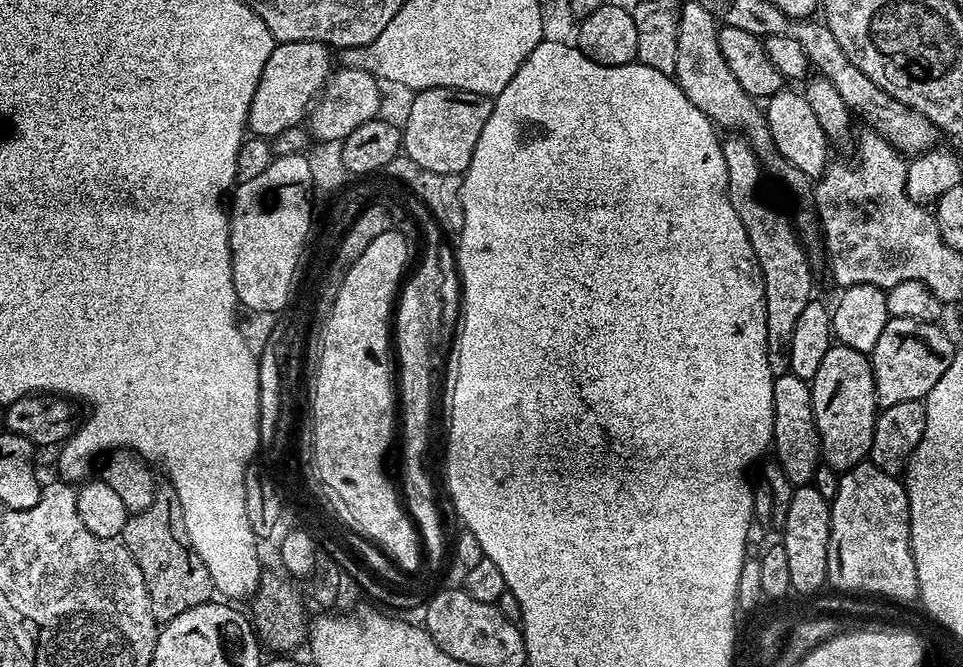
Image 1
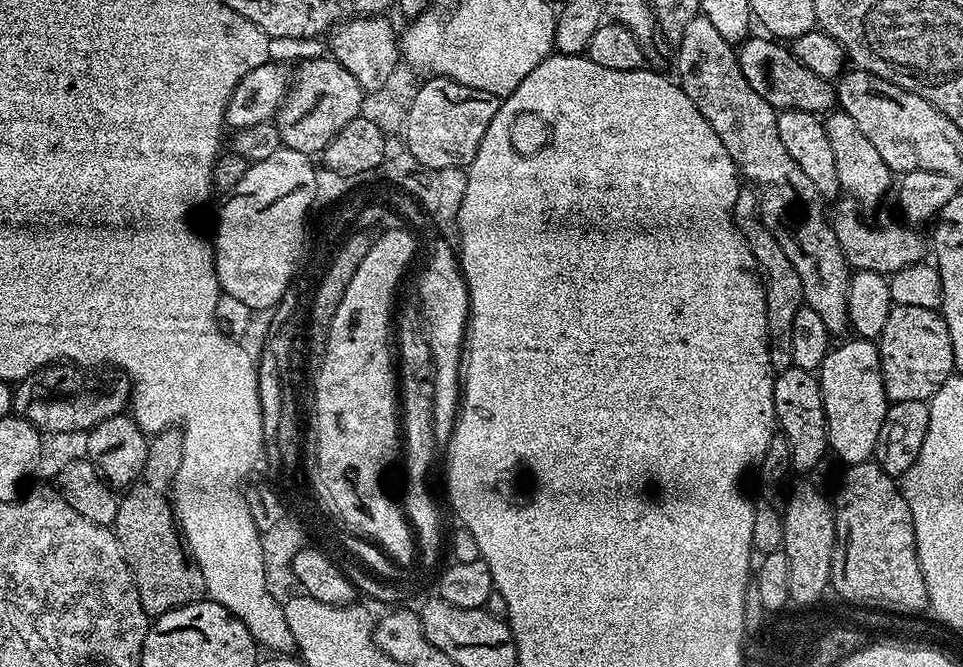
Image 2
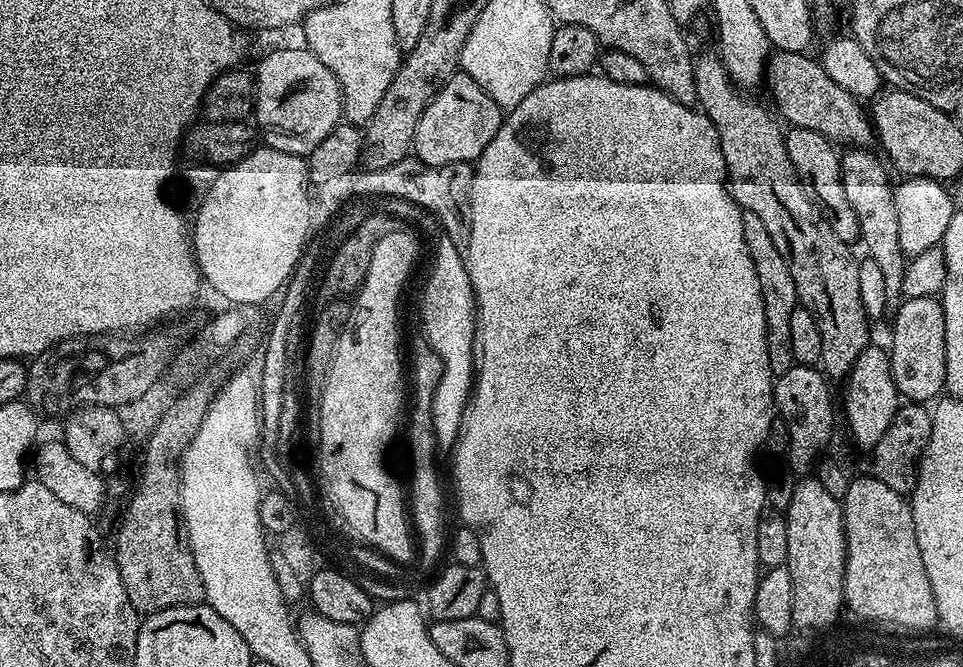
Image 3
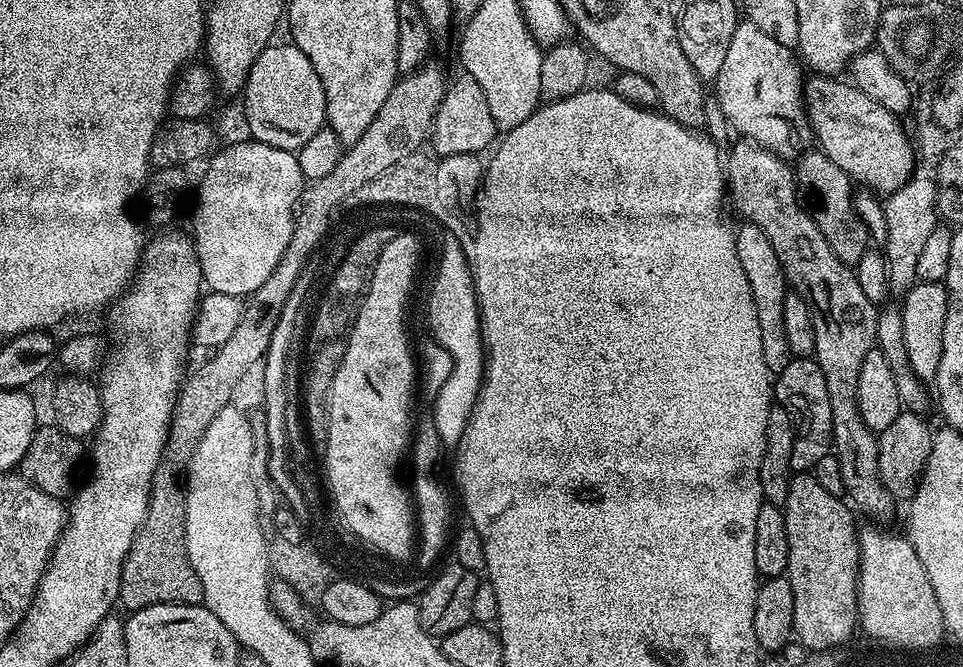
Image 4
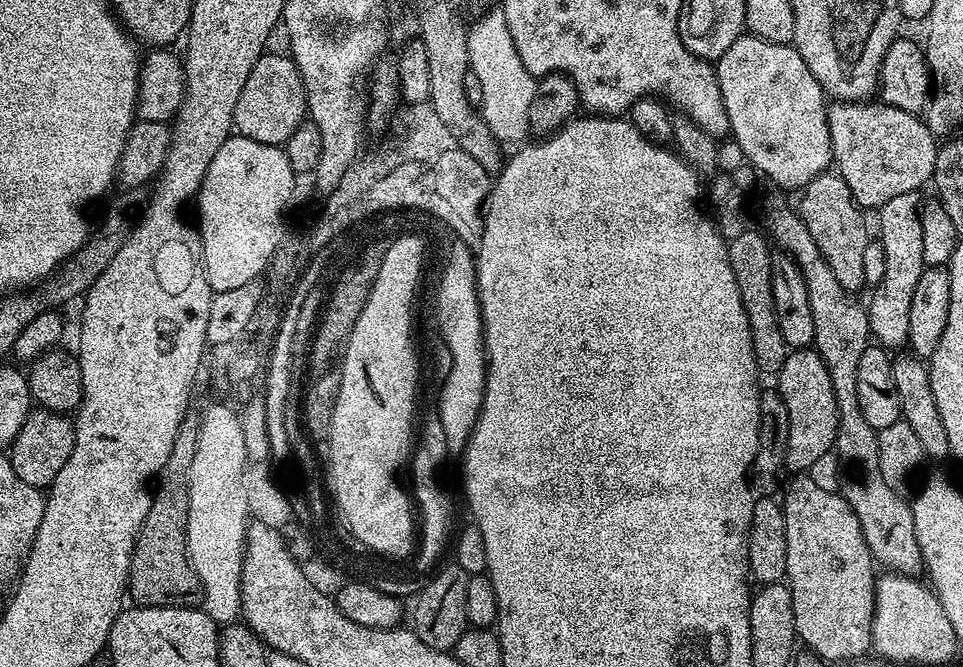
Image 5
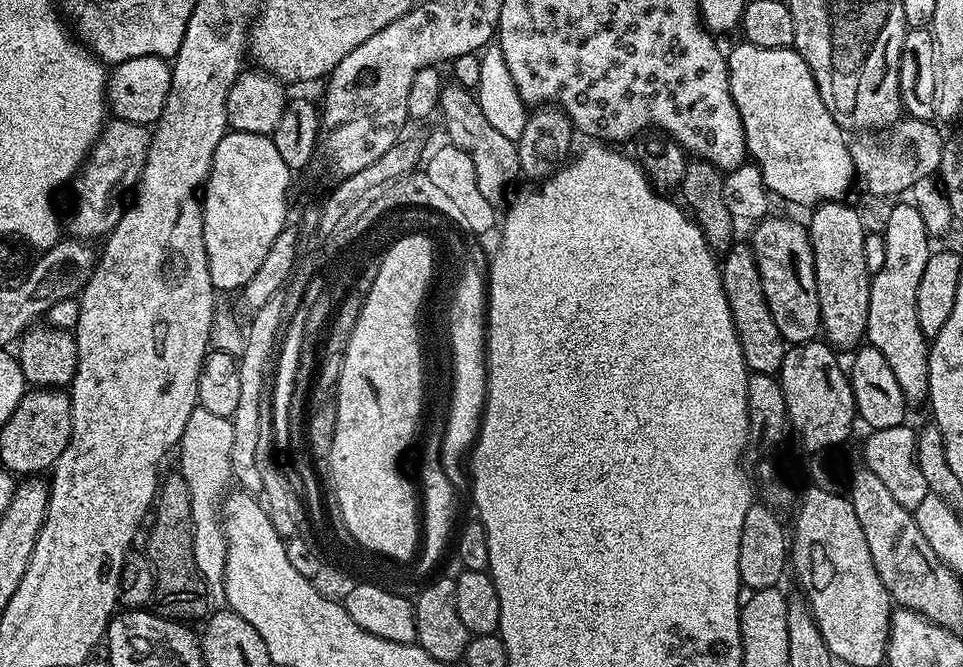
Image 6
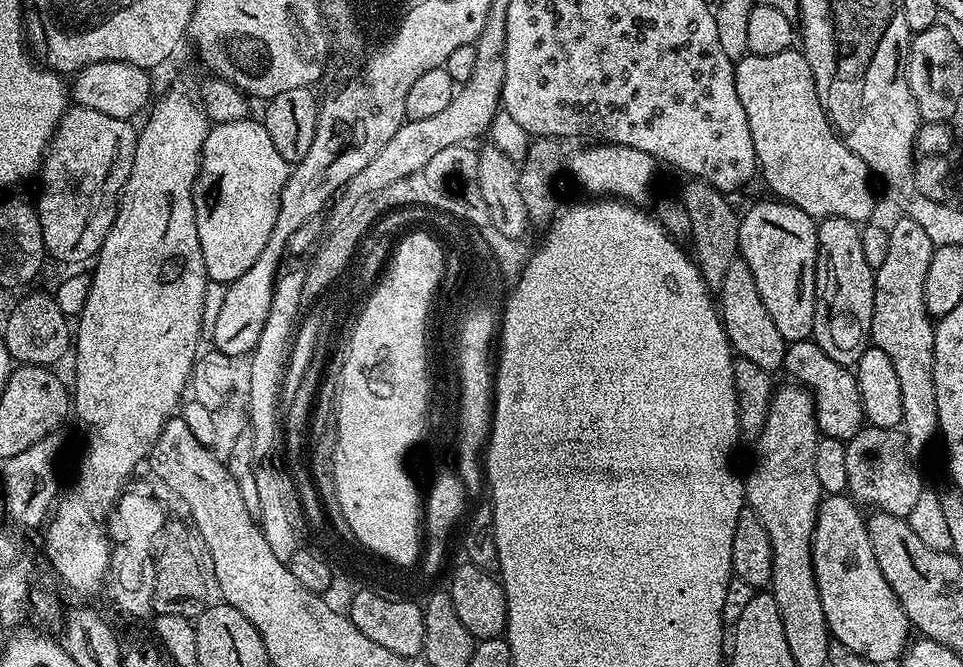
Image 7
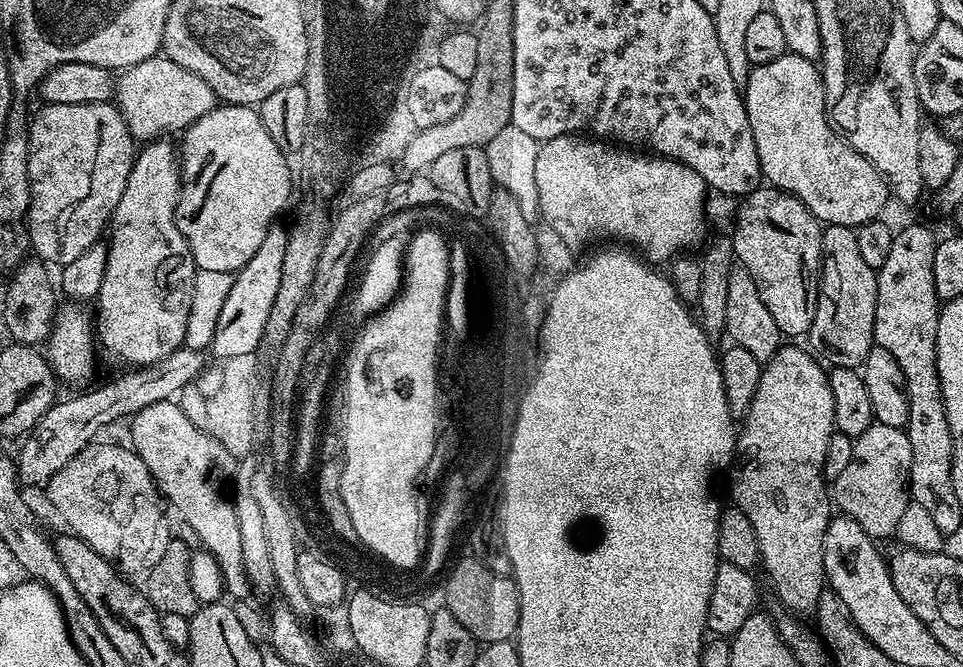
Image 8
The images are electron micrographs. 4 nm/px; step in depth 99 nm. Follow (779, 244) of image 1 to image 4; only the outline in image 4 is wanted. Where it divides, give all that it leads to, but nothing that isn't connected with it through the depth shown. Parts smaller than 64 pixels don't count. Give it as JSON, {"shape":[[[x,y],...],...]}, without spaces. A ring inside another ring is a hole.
{"shape":[[[747,222],[741,225],[736,228],[738,262],[742,262],[742,270],[746,270],[750,294],[754,294],[754,310],[758,310],[758,327],[762,330],[762,358],[766,358],[769,373],[778,374],[786,370],[794,358],[790,342],[786,342],[785,325],[786,298],[790,294],[790,285],[784,277],[782,262],[778,262],[778,254],[774,254],[774,246],[770,246],[770,238],[766,238],[758,226]]]}

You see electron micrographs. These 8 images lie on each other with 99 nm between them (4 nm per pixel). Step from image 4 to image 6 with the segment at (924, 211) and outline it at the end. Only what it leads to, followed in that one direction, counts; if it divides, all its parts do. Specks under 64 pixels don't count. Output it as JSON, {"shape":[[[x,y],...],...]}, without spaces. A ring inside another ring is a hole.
{"shape":[[[911,202],[904,204],[896,204],[888,212],[888,221],[882,227],[882,235],[886,242],[886,262],[882,262],[882,270],[871,273],[872,285],[870,286],[870,310],[866,318],[866,340],[873,348],[877,348],[881,354],[886,357],[886,363],[889,364],[890,370],[894,370],[894,378],[898,378],[898,386],[902,386],[902,394],[909,405],[924,404],[928,399],[928,349],[930,347],[929,337],[922,334],[922,326],[918,326],[918,281],[922,278],[923,272],[926,270],[926,262],[932,257],[934,251],[933,245],[930,246],[930,237],[926,230],[926,222],[922,222],[922,214],[918,214],[918,210]]]}

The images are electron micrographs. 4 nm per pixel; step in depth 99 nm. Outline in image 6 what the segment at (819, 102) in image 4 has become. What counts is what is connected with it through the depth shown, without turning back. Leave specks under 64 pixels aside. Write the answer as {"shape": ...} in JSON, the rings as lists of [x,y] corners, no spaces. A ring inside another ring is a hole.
{"shape":[[[901,118],[883,134],[873,134],[864,130],[853,135],[856,137],[851,137],[848,149],[852,155],[852,170],[858,184],[868,188],[872,196],[896,196],[899,192],[907,193],[914,186],[914,182],[919,182],[921,178],[935,177],[940,171],[945,137],[940,136],[939,130],[934,125],[932,120]]]}

